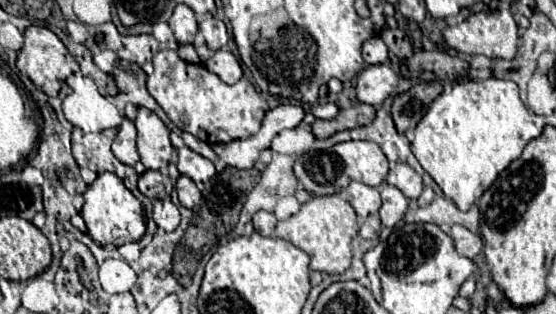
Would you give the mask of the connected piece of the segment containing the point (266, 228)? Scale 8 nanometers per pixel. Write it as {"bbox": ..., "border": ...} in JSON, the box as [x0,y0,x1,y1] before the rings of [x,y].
{"bbox":[253,211,277,237],"border":[[[259,211],[259,213],[253,215],[253,225],[255,225],[255,231],[257,231],[257,233],[269,237],[269,235],[273,235],[273,231],[275,231],[277,219],[275,219],[275,215],[269,213],[269,211]]]}

